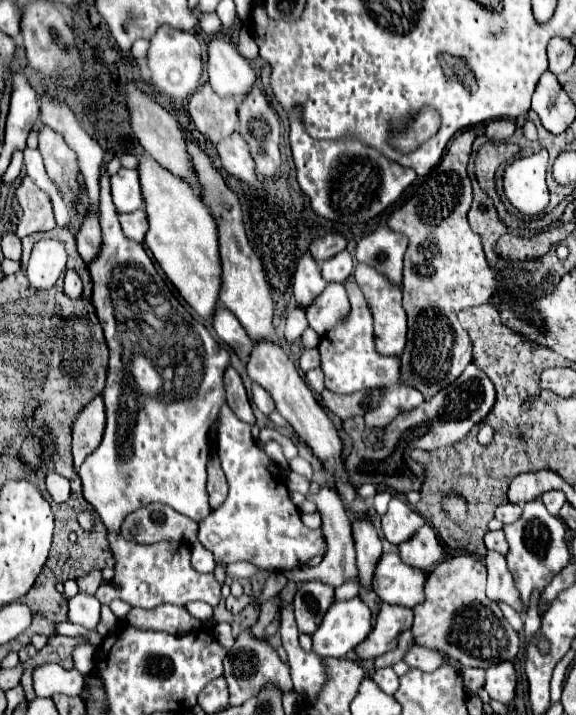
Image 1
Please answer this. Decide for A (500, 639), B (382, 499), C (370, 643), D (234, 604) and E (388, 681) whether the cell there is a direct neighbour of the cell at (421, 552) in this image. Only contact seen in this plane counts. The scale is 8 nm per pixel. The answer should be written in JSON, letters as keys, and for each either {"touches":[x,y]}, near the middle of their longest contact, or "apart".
{"A":{"touches":[437,564]},"B":"apart","C":"apart","D":"apart","E":"apart"}

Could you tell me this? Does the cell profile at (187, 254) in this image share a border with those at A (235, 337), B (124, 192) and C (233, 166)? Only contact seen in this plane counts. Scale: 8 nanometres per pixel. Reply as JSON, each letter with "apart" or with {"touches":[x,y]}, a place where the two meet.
{"A":{"touches":[215,312]},"B":{"touches":[140,188]},"C":"apart"}

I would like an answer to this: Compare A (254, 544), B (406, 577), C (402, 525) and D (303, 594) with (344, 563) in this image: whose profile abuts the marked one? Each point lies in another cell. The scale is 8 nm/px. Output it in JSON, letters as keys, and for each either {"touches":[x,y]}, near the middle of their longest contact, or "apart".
{"A":{"touches":[324,540]},"B":"apart","C":"apart","D":{"touches":[319,581]}}

